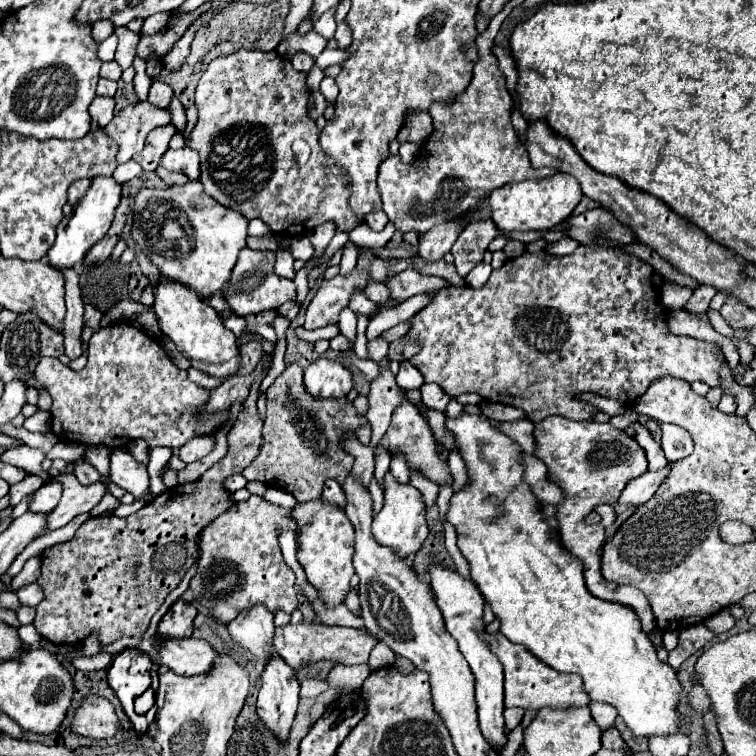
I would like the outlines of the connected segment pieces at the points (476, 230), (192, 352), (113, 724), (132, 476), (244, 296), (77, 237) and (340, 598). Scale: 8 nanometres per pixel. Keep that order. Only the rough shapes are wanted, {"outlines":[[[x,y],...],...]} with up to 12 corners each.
{"outlines":[[[492,220],[470,224],[452,246],[462,278],[498,236]],[[154,286],[160,330],[216,378],[238,372],[234,332],[192,288]],[[88,694],[76,708],[70,732],[92,740],[116,736],[114,706]],[[130,452],[110,456],[110,480],[140,500],[150,476]],[[244,248],[222,292],[238,316],[296,298],[274,252]],[[112,176],[92,178],[58,226],[48,262],[74,266],[104,236],[120,204]],[[296,502],[296,558],[326,606],[350,590],[354,528],[336,504]]]}

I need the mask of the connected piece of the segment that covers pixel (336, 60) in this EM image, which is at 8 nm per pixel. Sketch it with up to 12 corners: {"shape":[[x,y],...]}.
{"shape":[[325,49],[315,64],[326,69],[341,64],[349,54],[340,49]]}

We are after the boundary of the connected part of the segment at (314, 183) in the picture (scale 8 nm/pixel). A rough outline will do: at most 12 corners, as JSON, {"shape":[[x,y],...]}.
{"shape":[[276,50],[197,84],[200,182],[274,234],[362,224]]}

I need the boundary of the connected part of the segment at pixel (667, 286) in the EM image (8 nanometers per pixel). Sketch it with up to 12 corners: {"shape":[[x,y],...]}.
{"shape":[[664,282],[662,302],[670,310],[680,310],[694,290]]}

